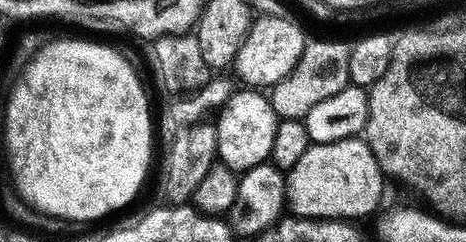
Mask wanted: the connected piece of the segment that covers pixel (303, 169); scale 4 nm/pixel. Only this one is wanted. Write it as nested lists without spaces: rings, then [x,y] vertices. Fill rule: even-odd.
[[[362,138],[327,144],[311,143],[304,158],[289,168],[285,177],[289,211],[295,216],[306,216],[309,220],[358,222],[361,216],[373,217],[379,211],[382,191],[388,185],[380,162],[376,162],[376,154],[372,154],[369,143]]]

